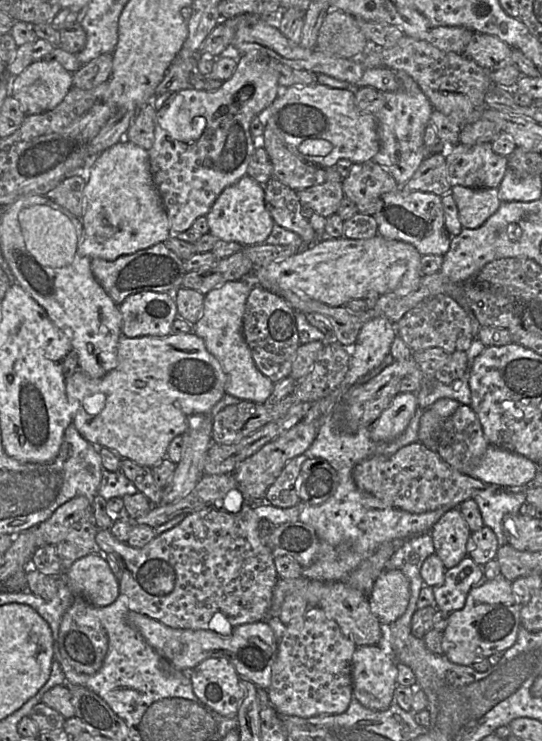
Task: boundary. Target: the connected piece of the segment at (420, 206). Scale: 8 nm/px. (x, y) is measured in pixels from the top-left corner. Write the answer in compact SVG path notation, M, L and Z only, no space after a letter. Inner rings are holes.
M398 188L381 197L379 208L373 216L379 235L412 244L421 255L443 256L449 250L452 236L445 229L443 205L438 195L421 191L401 193Z

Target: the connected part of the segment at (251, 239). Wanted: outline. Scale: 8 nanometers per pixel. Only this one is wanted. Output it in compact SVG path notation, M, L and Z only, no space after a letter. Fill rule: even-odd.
M247 175L226 187L205 216L209 232L219 240L237 242L243 247L264 244L275 223L265 205L264 196L264 186Z

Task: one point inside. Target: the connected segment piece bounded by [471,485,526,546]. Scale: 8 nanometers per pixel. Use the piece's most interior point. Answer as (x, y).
(493, 502)

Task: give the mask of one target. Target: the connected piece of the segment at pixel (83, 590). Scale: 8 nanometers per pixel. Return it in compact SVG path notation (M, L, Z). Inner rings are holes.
M91 553L77 559L66 574L67 583L74 593L95 606L107 606L120 594L119 580L102 553Z

